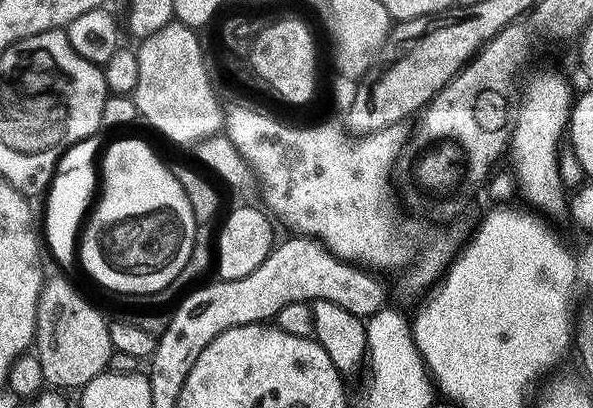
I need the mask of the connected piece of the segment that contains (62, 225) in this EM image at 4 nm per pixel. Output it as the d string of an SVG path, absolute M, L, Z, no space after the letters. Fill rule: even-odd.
M67 153L62 156L58 163L58 168L54 171L54 179L48 188L48 198L46 203L46 235L44 231L44 239L50 242L50 251L62 263L75 262L76 259L76 240L80 235L80 228L83 226L84 220L87 218L88 212L92 207L92 200L96 195L96 188L100 183L100 175L96 170L96 163L89 159L86 155L74 156L74 153Z

